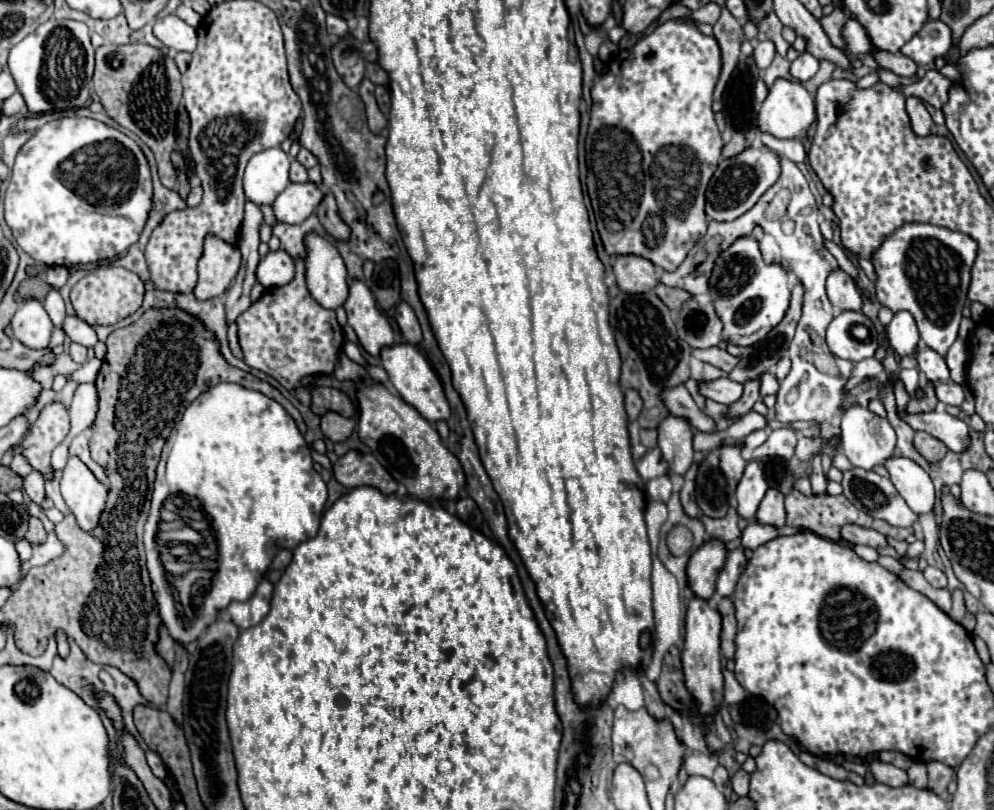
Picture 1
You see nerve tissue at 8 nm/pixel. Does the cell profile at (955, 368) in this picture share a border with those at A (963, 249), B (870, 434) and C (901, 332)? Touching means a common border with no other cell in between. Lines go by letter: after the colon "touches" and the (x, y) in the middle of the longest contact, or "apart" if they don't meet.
A: touches (950, 347)
B: apart
C: apart

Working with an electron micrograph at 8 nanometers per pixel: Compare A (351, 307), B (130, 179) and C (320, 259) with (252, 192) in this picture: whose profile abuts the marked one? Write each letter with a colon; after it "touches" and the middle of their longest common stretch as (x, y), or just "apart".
A: apart
B: apart
C: apart

